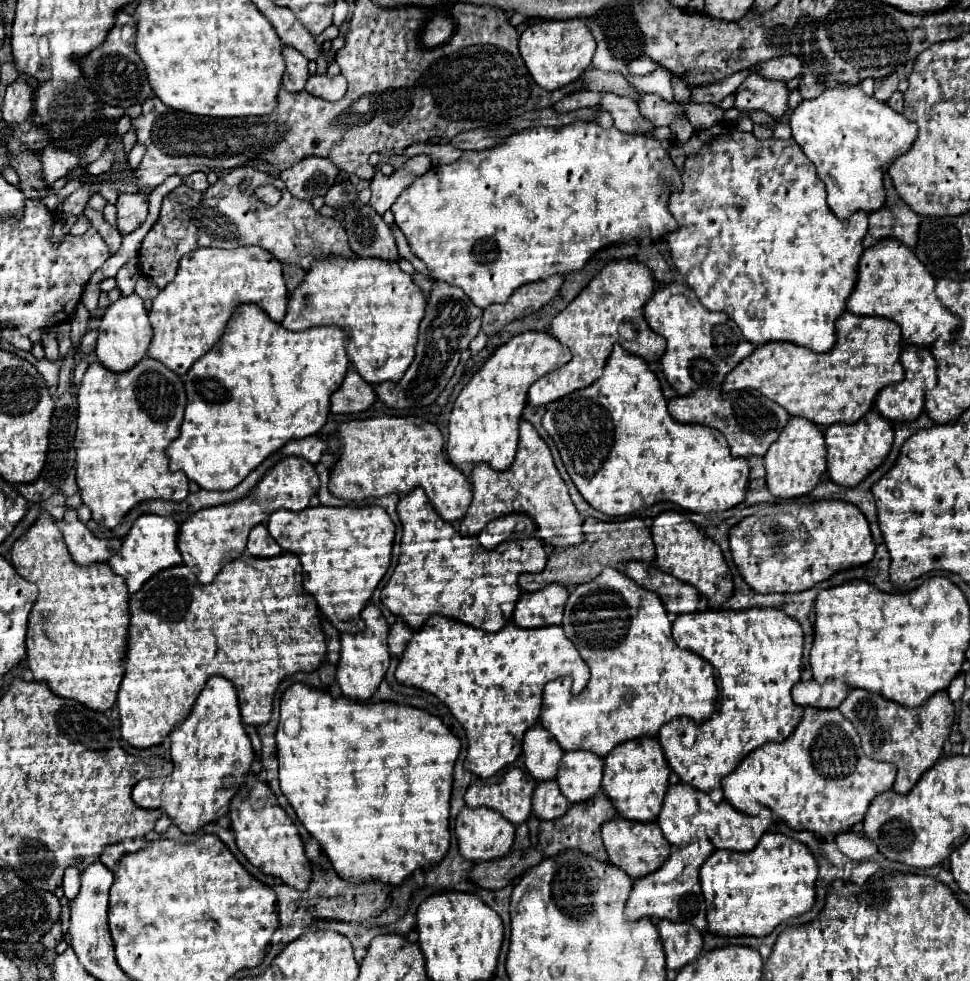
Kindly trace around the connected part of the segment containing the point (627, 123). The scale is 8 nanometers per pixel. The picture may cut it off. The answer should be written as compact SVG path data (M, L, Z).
M600 92L602 100L600 100L600 108L612 112L614 116L614 126L626 134L644 134L654 130L652 124L648 124L640 112L638 112L638 102L626 98L626 96L618 96L614 92Z

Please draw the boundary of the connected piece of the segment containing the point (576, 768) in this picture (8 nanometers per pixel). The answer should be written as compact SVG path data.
M588 750L564 754L564 758L560 760L560 770L556 774L556 782L570 804L584 802L598 794L602 768L602 758L596 758L596 754L588 754Z

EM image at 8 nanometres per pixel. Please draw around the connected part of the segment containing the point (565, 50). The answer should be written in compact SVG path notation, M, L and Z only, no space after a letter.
M580 18L542 20L528 26L520 34L520 56L526 62L526 68L532 74L534 82L538 82L538 86L544 86L544 90L556 90L574 82L592 62L594 50L594 36Z

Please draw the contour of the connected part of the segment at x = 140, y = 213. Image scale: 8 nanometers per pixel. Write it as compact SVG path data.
M120 194L116 200L116 228L120 234L134 232L148 216L148 198L144 194Z

